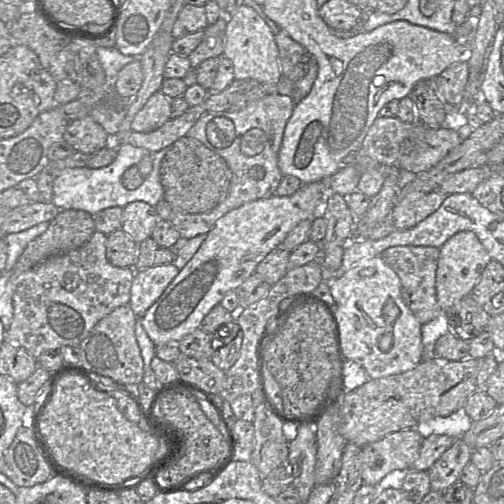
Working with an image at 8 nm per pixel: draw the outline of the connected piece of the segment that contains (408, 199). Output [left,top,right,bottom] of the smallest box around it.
[390,191,448,230]

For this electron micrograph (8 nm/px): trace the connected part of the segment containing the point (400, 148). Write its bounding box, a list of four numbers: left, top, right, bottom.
[358,117,462,174]

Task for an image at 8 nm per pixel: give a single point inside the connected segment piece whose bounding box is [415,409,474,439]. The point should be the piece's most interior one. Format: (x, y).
(455, 425)

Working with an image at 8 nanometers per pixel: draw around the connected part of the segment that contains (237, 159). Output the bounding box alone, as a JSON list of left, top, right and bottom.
[155,93,295,239]

